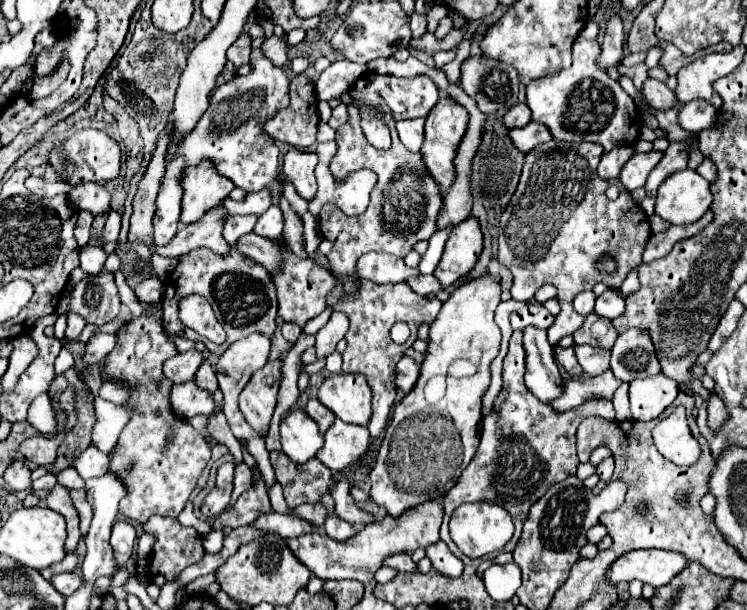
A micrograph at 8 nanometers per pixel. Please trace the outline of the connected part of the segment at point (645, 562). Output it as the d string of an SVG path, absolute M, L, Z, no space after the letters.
M632 550L628 556L620 556L608 570L608 578L618 582L642 580L654 588L670 584L688 566L688 560L678 552L668 550Z

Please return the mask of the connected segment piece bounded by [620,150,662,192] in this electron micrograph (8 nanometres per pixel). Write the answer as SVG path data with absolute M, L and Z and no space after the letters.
M650 150L650 152L636 152L622 168L620 172L620 182L624 184L626 190L636 190L642 188L648 174L652 172L652 168L662 160L662 152L658 150Z

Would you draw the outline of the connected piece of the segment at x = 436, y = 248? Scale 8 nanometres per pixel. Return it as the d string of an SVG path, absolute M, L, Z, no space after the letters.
M446 226L446 228L438 230L438 232L432 236L430 246L428 246L426 254L422 256L422 260L420 260L420 264L418 264L418 270L420 270L422 274L432 274L432 272L436 270L436 264L438 264L440 258L442 258L444 244L446 244L446 240L448 240L448 236L450 236L450 230L452 230L452 226Z

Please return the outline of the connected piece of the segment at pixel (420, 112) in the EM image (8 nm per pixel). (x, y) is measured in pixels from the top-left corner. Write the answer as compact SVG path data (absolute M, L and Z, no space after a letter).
M368 72L350 88L350 94L356 100L362 100L360 94L364 94L364 88L376 90L386 100L396 120L426 118L440 98L438 86L428 76L396 78Z

